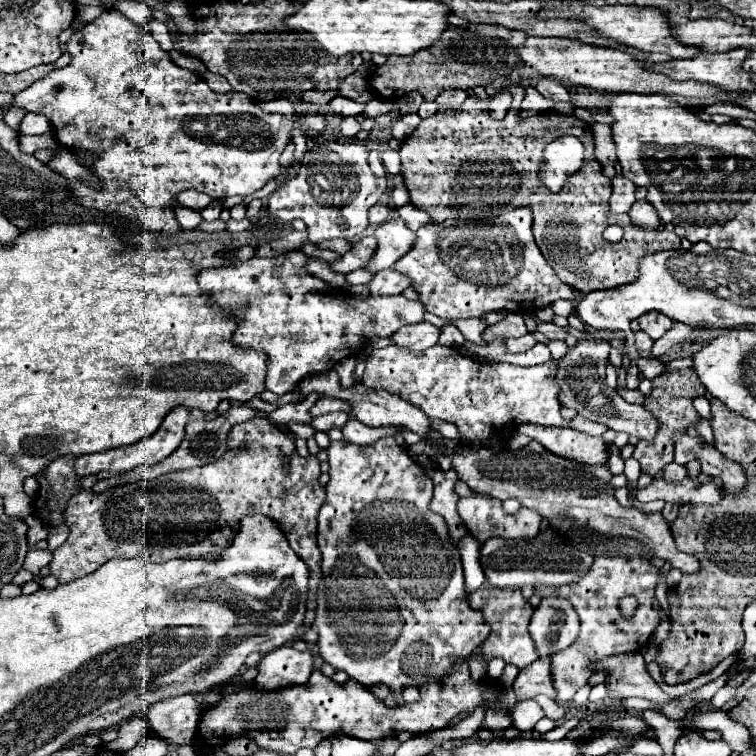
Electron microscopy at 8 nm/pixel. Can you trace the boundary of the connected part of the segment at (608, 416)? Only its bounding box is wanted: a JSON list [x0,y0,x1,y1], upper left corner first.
[554,332,658,440]

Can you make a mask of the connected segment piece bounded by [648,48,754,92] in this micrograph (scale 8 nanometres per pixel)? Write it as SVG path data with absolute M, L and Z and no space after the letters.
M736 48L724 54L700 52L690 60L670 60L650 64L648 70L662 72L672 80L698 80L720 90L754 90L750 76L742 70L742 62L748 56L748 50Z

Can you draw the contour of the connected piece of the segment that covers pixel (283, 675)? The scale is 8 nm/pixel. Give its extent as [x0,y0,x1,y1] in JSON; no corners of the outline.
[254,646,316,690]

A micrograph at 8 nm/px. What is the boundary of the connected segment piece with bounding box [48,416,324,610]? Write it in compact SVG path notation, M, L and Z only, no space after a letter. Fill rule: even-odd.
M260 416L232 426L224 460L226 464L222 462L222 466L214 464L212 468L204 468L204 474L200 474L198 468L190 468L164 474L156 480L140 480L116 486L104 492L82 490L74 494L64 512L70 534L68 540L52 552L52 562L48 564L50 574L64 584L92 574L106 560L118 556L142 556L150 562L198 558L206 554L210 558L232 542L242 516L266 514L278 526L282 526L290 548L308 564L310 578L306 607L308 610L315 609L316 593L322 580L322 554L314 538L316 516L324 504L324 486L318 484L320 462L316 462L314 456L298 456L290 438ZM244 442L248 442L250 448L246 452L236 452L236 448ZM282 456L296 456L296 472L284 472L280 468ZM210 486L214 486L214 490Z

